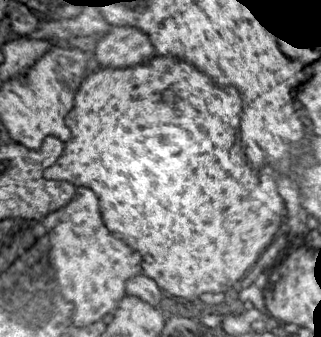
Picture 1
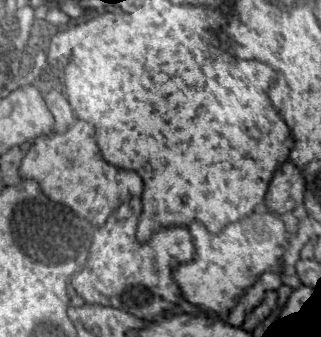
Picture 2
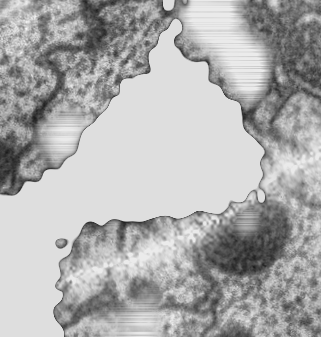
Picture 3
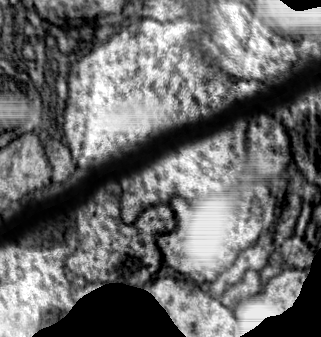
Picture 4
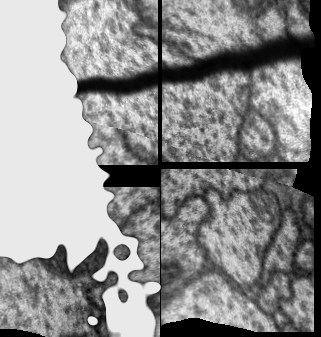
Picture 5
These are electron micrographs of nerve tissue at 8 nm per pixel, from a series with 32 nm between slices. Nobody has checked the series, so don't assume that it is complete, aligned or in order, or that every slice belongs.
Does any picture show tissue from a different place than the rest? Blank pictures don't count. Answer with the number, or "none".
none

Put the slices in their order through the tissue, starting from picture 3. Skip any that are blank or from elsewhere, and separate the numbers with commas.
3, 2, 4, 1, 5

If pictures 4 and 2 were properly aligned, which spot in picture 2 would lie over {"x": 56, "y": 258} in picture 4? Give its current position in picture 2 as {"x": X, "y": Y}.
{"x": 61, "y": 274}

